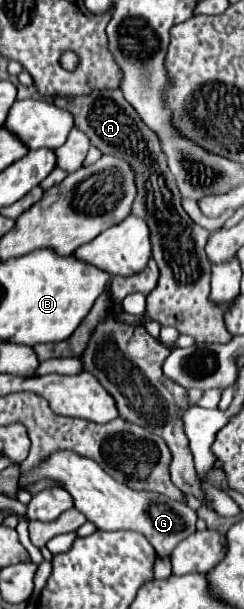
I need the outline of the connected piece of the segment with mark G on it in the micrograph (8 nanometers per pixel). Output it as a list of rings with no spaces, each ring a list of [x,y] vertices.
[[[56,452],[56,454],[52,454],[48,462],[44,462],[42,466],[36,466],[32,472],[26,474],[26,478],[22,480],[22,486],[30,484],[30,482],[34,482],[38,478],[58,480],[72,494],[76,510],[80,510],[98,530],[134,530],[134,532],[140,532],[154,546],[154,550],[156,550],[158,556],[168,556],[176,548],[178,542],[182,542],[192,532],[196,532],[196,512],[192,508],[188,508],[186,504],[174,502],[174,500],[170,500],[170,498],[166,498],[164,494],[158,494],[158,492],[130,490],[130,488],[122,486],[120,482],[116,482],[110,474],[106,474],[94,460],[78,456],[74,452]]]

